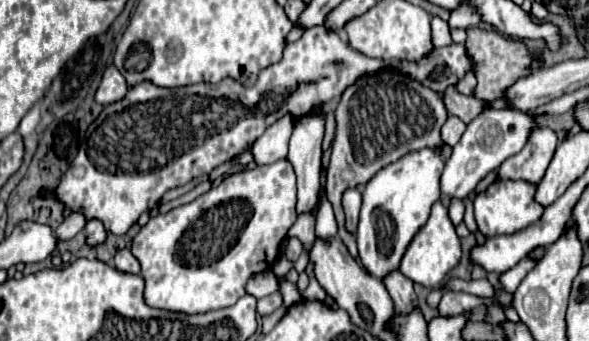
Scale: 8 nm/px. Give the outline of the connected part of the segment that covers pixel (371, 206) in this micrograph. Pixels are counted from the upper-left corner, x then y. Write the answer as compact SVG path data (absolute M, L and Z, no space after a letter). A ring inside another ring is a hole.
M421 148L419 152L409 152L403 160L387 164L387 168L381 168L367 184L363 184L357 246L363 266L373 276L383 278L387 272L399 268L407 244L427 222L433 202L439 200L439 176L443 169L444 162L435 150Z

